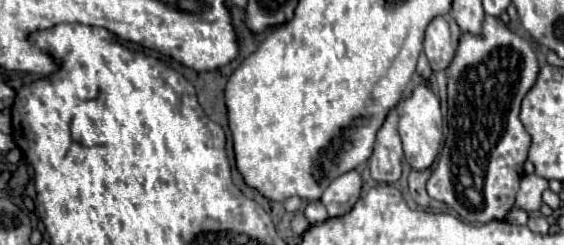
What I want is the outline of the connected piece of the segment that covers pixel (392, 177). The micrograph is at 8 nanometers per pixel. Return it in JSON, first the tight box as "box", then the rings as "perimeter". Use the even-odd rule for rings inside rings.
{"box":[369,108,401,184],"perimeter":[[[397,108],[389,112],[383,128],[377,134],[375,150],[369,158],[369,170],[371,178],[383,184],[393,184],[401,178],[401,138],[397,132]]]}

